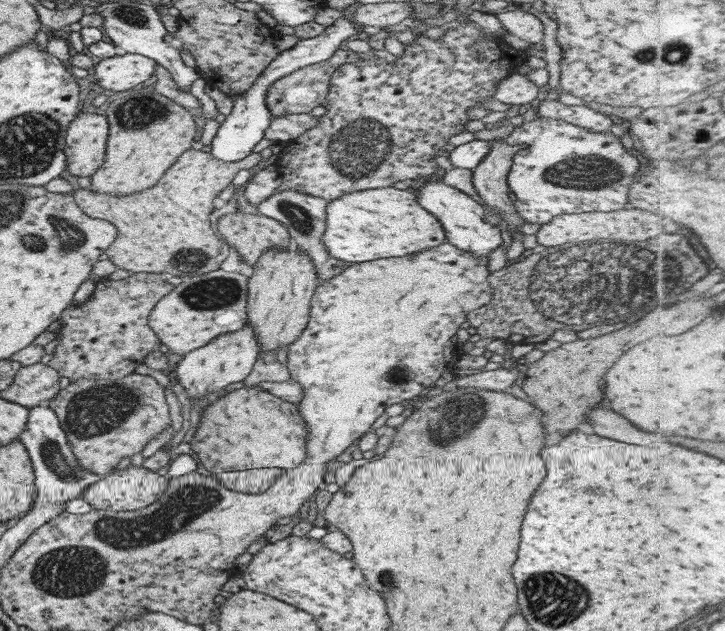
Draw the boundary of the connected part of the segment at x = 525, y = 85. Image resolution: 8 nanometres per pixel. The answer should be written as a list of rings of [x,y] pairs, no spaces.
[[[513,74],[505,77],[498,85],[497,92],[493,98],[503,102],[503,104],[532,104],[537,92],[537,86],[529,81],[525,75]]]

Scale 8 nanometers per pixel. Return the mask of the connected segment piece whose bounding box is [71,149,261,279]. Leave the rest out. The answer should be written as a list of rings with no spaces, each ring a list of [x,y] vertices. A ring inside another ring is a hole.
[[[189,149],[179,154],[179,160],[169,166],[161,182],[151,190],[123,198],[103,196],[86,188],[74,189],[71,193],[83,214],[103,218],[115,226],[115,242],[105,254],[117,269],[133,273],[167,272],[183,279],[219,269],[219,264],[231,253],[230,246],[215,236],[209,214],[218,202],[217,195],[233,176],[260,160],[259,153],[251,152],[241,160],[223,162],[211,156],[208,149]]]

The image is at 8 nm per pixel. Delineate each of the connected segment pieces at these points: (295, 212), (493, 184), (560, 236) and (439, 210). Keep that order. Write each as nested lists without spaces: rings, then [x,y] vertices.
[[[283,190],[277,194],[271,194],[265,200],[257,204],[257,212],[267,218],[273,218],[277,222],[281,222],[287,229],[291,243],[299,246],[299,250],[311,258],[315,268],[316,286],[325,283],[331,278],[341,274],[343,268],[347,266],[345,261],[337,260],[325,251],[325,245],[321,243],[321,236],[325,230],[325,206],[327,201],[317,196],[307,196],[303,192],[295,192],[295,190]]]
[[[491,140],[489,152],[472,170],[475,192],[483,200],[483,204],[487,204],[505,221],[511,238],[515,236],[513,232],[524,223],[511,203],[511,194],[506,183],[506,176],[516,149],[503,140]]]
[[[629,207],[611,212],[584,212],[575,214],[559,214],[540,225],[539,230],[534,234],[537,244],[549,248],[565,242],[585,242],[585,240],[595,240],[595,238],[619,238],[619,240],[647,240],[657,234],[667,234],[665,230],[665,216],[663,216],[663,226],[657,226],[657,216],[653,214],[641,214],[641,210],[633,210]]]
[[[425,180],[418,188],[419,206],[423,206],[427,212],[431,212],[443,226],[444,234],[447,236],[447,242],[463,252],[469,252],[473,258],[479,256],[488,256],[501,245],[501,230],[497,224],[485,222],[485,210],[483,206],[466,195],[447,184],[443,184],[441,180]]]

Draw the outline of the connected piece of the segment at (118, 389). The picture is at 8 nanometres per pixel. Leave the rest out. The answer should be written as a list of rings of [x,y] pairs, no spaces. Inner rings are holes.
[[[134,372],[115,380],[83,377],[59,390],[45,405],[56,415],[79,465],[105,475],[121,458],[139,454],[151,438],[171,424],[163,390],[155,378]]]

